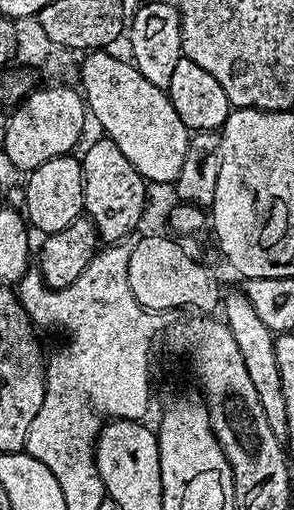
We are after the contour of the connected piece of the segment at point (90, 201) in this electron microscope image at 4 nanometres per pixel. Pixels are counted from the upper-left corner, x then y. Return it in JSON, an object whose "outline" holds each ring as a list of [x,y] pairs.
{"outline":[[[102,136],[100,138],[99,142],[92,143],[91,146],[87,148],[86,155],[81,155],[80,158],[82,163],[82,197],[84,199],[84,214],[85,217],[90,219],[90,223],[96,228],[98,237],[103,243],[122,244],[127,241],[126,237],[128,237],[129,234],[132,233],[133,230],[136,229],[142,222],[142,213],[146,210],[146,188],[148,188],[148,182],[146,179],[142,178],[140,172],[138,172],[136,168],[128,162],[127,156],[124,156],[124,153],[120,152],[120,148],[116,146],[111,138],[107,136]]]}

